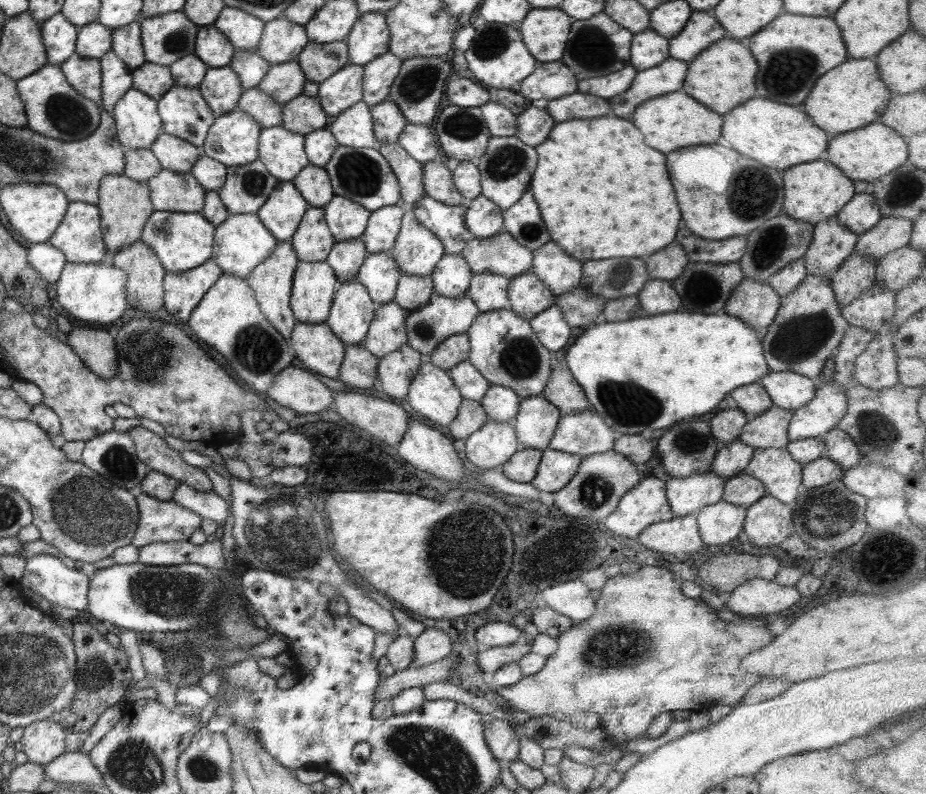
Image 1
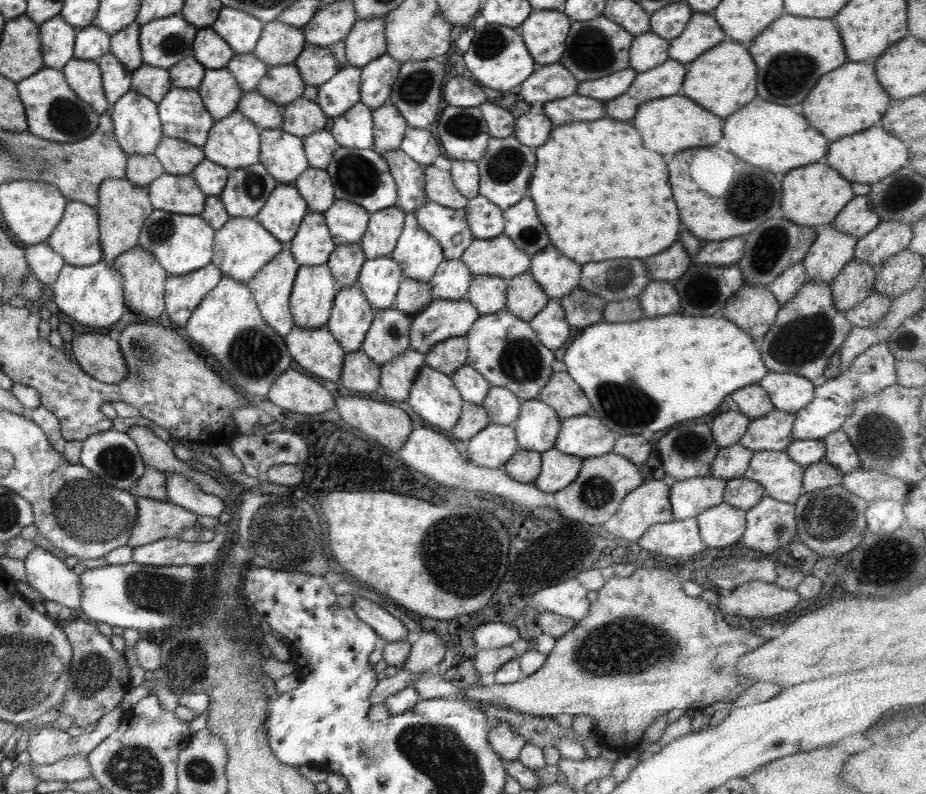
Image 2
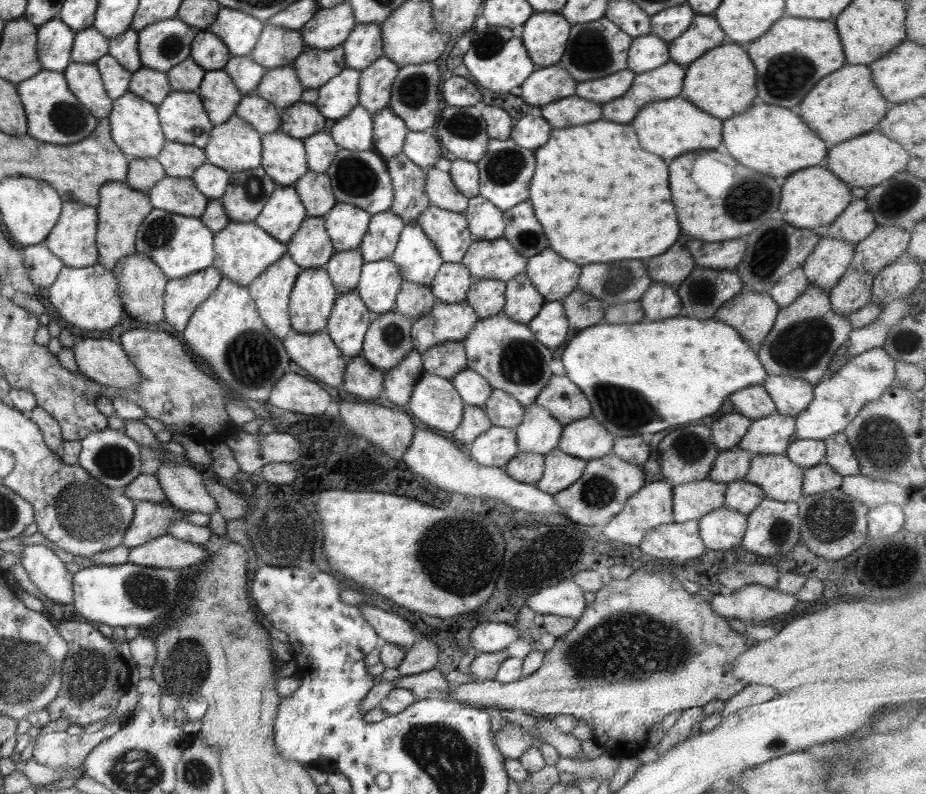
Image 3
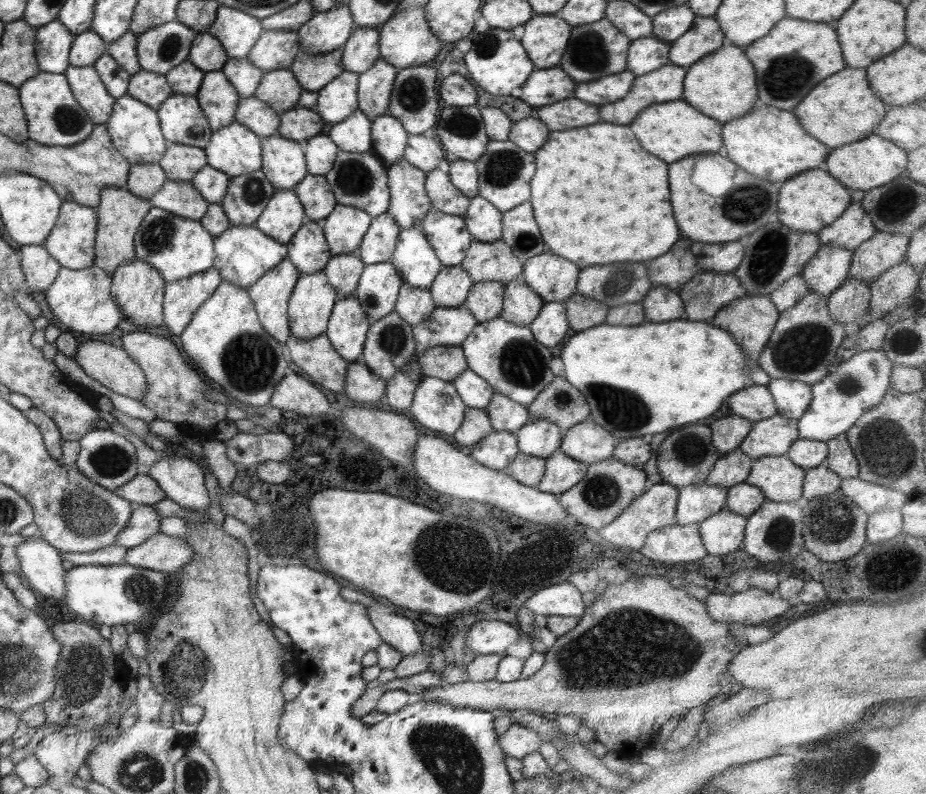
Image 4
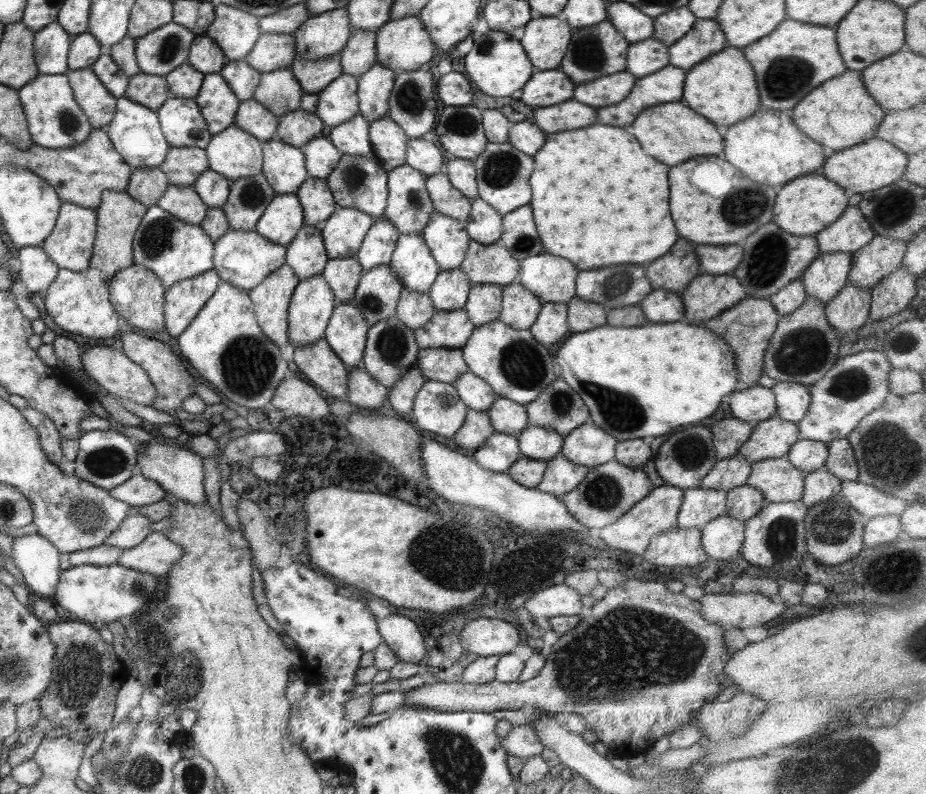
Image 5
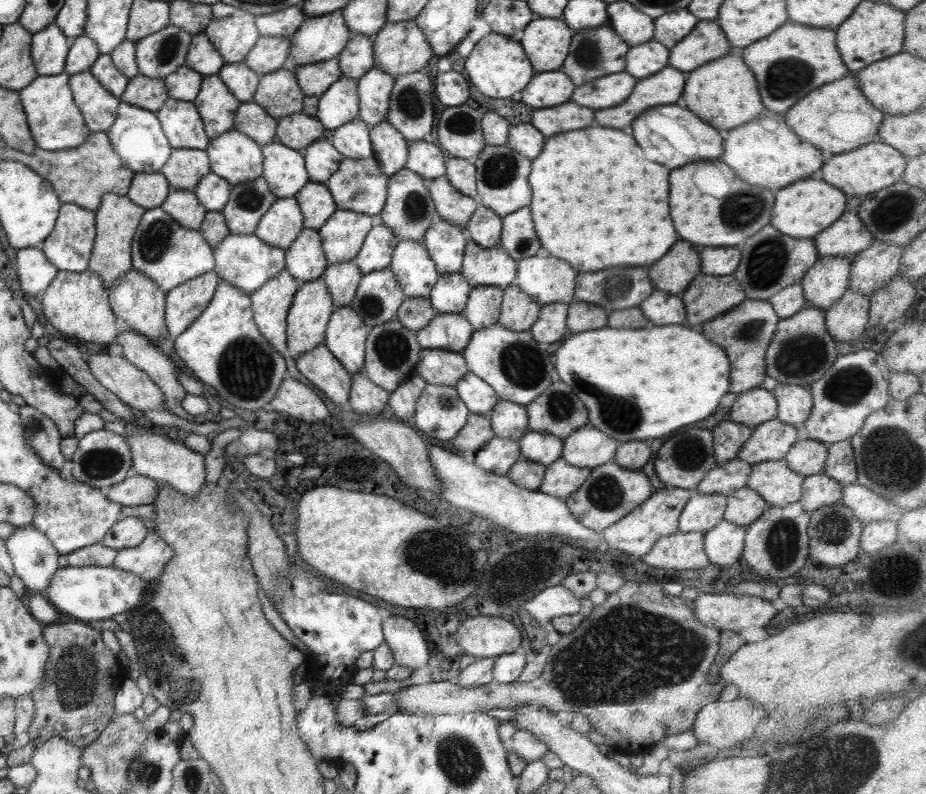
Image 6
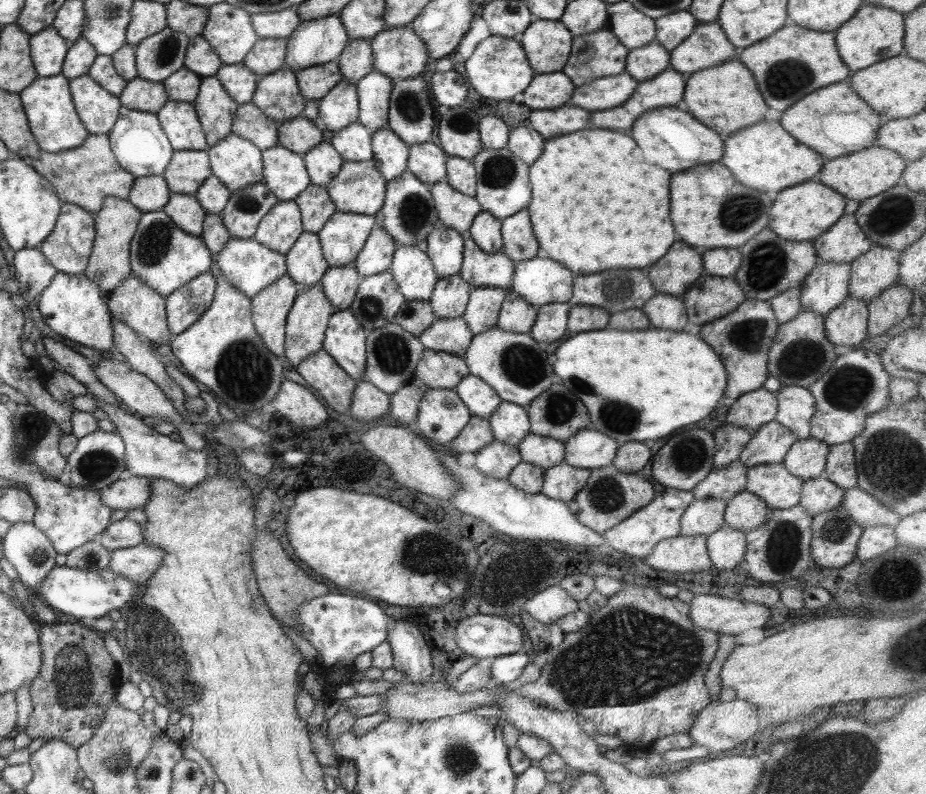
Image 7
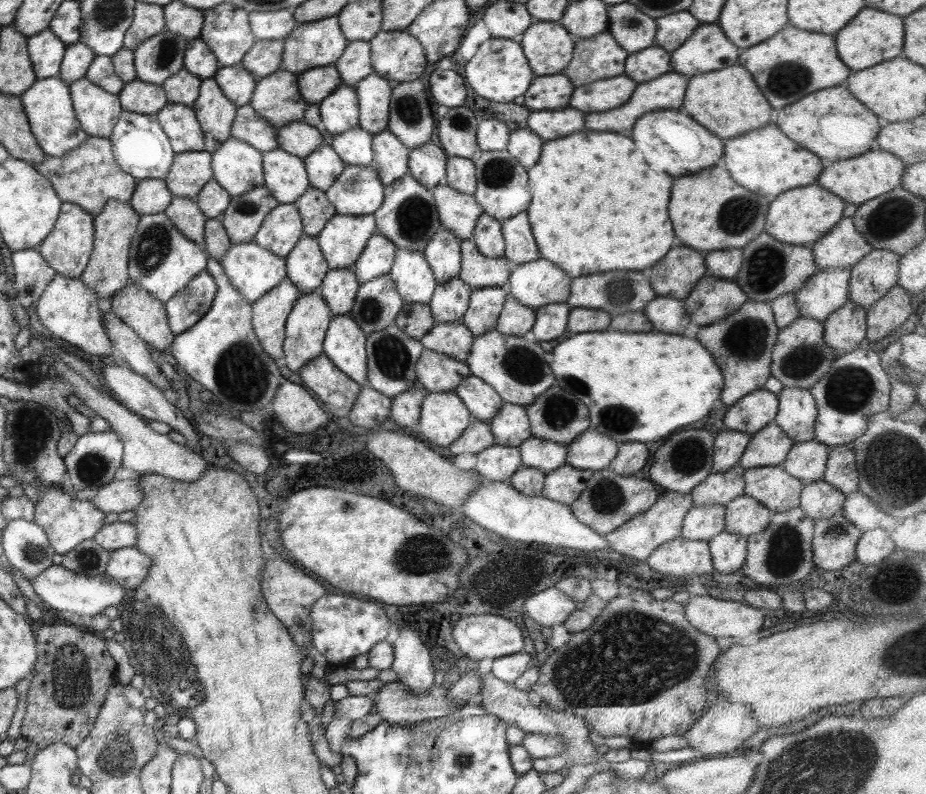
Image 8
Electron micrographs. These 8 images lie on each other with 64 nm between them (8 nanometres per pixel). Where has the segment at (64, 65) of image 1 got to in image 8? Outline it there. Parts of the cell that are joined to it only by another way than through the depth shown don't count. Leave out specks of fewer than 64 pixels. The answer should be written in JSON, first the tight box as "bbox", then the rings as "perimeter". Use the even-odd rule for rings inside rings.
{"bbox":[68,78,121,138],"perimeter":[[[85,78],[71,82],[68,90],[81,130],[94,137],[109,138],[121,114],[117,95],[104,92]]]}

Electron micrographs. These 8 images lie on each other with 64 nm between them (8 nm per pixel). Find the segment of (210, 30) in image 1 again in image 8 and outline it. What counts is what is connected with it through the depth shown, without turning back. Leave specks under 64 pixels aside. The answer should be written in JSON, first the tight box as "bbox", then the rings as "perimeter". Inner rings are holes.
{"bbox":[182,38,218,80],"perimeter":[[[200,38],[186,41],[187,46],[182,60],[183,68],[200,80],[213,77],[218,66],[211,49]]]}

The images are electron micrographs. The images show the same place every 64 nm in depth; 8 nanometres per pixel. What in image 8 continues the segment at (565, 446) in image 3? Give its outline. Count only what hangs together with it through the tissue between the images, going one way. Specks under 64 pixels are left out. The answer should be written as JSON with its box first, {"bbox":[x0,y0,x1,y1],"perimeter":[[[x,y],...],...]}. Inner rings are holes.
{"bbox":[565,428,617,471],"perimeter":[[[587,428],[567,446],[565,463],[575,469],[599,471],[608,467],[617,452],[617,442]]]}

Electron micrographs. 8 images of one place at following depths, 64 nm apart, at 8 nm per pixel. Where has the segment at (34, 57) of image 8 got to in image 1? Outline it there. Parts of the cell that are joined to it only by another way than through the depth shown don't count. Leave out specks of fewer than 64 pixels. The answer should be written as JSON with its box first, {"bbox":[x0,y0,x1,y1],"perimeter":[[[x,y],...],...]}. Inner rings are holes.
{"bbox":[40,12,78,66],"perimeter":[[[57,12],[40,25],[47,63],[59,66],[74,53],[78,28]]]}

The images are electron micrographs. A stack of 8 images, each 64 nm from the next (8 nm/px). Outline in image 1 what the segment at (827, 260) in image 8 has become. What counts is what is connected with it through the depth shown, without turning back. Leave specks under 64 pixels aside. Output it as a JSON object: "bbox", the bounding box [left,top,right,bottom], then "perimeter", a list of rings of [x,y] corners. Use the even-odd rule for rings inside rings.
{"bbox":[833,189,882,235],"perimeter":[[[869,189],[864,193],[854,193],[833,218],[837,224],[851,233],[860,235],[866,230],[873,229],[882,217],[877,209],[877,201]]]}

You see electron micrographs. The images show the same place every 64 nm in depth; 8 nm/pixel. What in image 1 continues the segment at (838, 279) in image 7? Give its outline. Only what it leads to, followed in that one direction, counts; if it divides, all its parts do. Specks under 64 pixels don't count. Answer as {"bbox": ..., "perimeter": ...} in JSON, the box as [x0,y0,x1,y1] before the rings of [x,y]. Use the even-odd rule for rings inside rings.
{"bbox":[802,218,857,278],"perimeter":[[[834,218],[817,223],[808,250],[802,256],[806,274],[831,278],[845,258],[853,253],[857,237],[837,224]]]}

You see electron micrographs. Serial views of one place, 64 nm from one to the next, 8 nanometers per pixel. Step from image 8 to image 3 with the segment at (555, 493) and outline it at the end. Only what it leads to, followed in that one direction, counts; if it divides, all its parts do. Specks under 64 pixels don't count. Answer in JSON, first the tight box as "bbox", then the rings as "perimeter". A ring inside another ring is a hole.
{"bbox":[536,449,586,495],"perimeter":[[[558,449],[551,450],[542,458],[544,470],[536,487],[551,495],[573,485],[581,477],[586,464],[585,461],[568,456]]]}

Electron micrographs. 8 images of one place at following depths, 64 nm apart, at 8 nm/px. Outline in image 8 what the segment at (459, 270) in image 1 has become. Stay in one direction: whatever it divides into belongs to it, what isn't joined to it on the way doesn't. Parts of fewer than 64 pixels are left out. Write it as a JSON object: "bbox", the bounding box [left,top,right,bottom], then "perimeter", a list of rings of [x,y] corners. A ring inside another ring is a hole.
{"bbox":[428,277,472,323],"perimeter":[[[459,277],[440,282],[428,302],[435,323],[460,321],[467,310],[472,289]]]}

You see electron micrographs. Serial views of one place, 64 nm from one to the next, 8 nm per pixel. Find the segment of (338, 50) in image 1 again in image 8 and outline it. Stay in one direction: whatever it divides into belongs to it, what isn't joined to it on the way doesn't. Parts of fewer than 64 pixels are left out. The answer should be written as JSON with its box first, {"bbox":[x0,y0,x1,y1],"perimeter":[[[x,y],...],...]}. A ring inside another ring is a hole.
{"bbox":[296,64,342,104],"perimeter":[[[333,64],[305,69],[296,80],[299,94],[307,104],[319,104],[342,84]]]}

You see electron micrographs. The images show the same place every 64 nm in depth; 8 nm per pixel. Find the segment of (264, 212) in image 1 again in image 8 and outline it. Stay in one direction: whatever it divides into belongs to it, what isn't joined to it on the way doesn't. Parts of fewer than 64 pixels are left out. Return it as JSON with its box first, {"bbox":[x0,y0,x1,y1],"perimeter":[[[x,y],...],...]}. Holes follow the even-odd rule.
{"bbox":[253,203,302,258],"perimeter":[[[293,203],[278,204],[265,215],[253,242],[279,258],[285,258],[302,237],[300,216]]]}

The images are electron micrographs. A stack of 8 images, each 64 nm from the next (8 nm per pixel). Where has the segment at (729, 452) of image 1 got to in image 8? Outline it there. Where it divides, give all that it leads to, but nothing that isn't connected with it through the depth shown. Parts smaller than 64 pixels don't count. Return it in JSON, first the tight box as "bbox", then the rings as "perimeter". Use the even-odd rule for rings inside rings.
{"bbox":[691,463,744,506],"perimeter":[[[737,463],[725,472],[709,474],[691,489],[693,505],[721,504],[724,506],[733,498],[743,495],[743,472],[744,468]]]}

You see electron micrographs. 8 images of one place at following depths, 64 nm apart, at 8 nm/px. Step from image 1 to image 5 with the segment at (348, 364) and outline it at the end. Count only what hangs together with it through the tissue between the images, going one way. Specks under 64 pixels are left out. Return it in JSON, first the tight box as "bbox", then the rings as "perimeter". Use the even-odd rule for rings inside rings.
{"bbox":[347,366,388,408],"perimeter":[[[361,366],[349,370],[347,377],[347,398],[357,408],[379,408],[387,398],[388,388],[374,381]]]}

